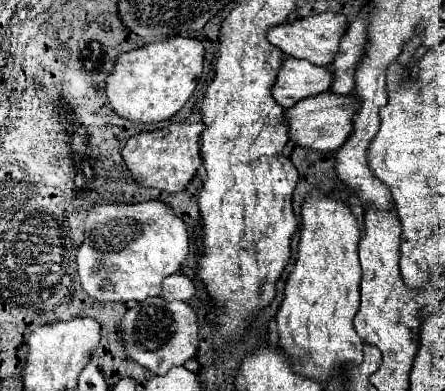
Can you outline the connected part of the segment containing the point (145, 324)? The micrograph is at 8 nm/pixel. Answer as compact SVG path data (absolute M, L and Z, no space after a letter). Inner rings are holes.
M151 297L135 303L121 321L121 333L127 355L155 375L165 375L171 367L185 365L199 349L199 317L185 301L169 303L163 297Z

